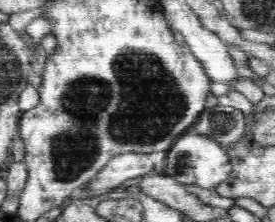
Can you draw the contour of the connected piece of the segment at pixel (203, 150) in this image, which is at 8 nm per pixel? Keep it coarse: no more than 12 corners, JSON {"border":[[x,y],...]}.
{"border":[[192,129],[166,152],[162,173],[215,189],[229,179],[227,148]]}

